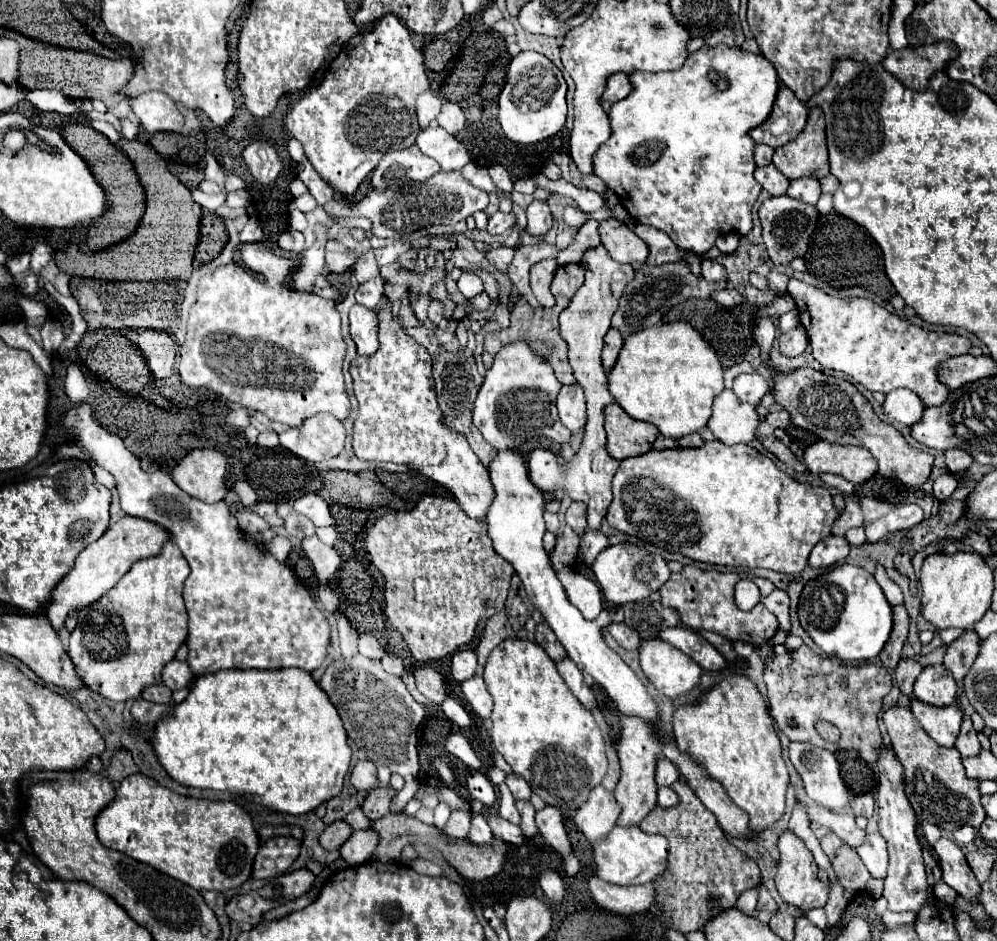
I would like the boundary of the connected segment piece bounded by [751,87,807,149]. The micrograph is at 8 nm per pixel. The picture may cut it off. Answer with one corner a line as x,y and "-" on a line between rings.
781,87
777,101
773,105
773,111
769,119
751,131
751,139
755,143
769,145
771,149
777,149
789,141
793,141
807,123
807,109
791,89

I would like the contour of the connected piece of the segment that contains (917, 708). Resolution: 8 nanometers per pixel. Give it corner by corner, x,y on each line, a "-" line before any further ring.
911,699
911,711
921,723
921,727
943,747
953,747
961,727
961,711
957,705
933,707
919,699

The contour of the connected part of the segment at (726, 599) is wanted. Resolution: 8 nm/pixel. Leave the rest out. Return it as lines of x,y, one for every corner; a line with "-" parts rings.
687,565
679,573
671,573
667,583
659,589
661,603
665,607
675,609
681,617
681,623
689,629
707,629
707,631
723,635
729,641
745,641
751,645
761,645
777,633
777,621
773,619
773,615
763,603
757,603
751,611
737,609
735,599
733,599
733,589
735,589
735,583
743,577
749,577
755,585
759,585
759,591
763,597
775,589
775,585
769,579
741,575
741,573
703,571
693,565

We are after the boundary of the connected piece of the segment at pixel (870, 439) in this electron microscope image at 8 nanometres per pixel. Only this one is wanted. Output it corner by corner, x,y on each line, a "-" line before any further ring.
807,367
807,369
797,369
789,375
777,375
773,391
775,391
775,401
791,413
791,423
795,423
797,427
809,429
817,437
829,443
861,445
869,449
873,457
879,461
879,471
877,471
879,475
899,479
901,483
911,487
921,487
929,479
933,455
911,447
895,427
877,419
869,401
859,391
853,391
849,395
849,387
853,385
845,379
825,375
821,371

